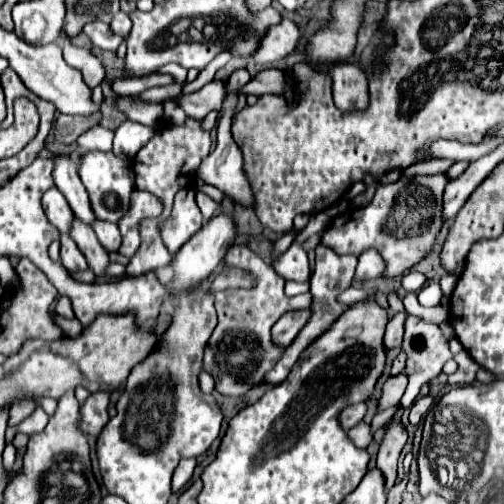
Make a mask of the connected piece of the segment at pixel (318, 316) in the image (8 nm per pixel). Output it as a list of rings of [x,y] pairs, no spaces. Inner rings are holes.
[[[317,245],[315,247],[315,271],[313,271],[313,277],[311,277],[311,295],[313,295],[313,305],[311,305],[311,311],[313,311],[313,319],[309,319],[309,323],[301,329],[301,333],[297,335],[297,339],[287,347],[285,355],[279,359],[279,363],[273,367],[273,371],[269,371],[269,375],[265,377],[265,383],[281,383],[283,379],[287,379],[289,371],[293,369],[293,365],[299,361],[301,353],[317,339],[321,337],[321,333],[325,333],[325,329],[329,329],[341,313],[345,313],[349,309],[349,305],[345,305],[337,301],[337,295],[343,293],[345,289],[349,289],[351,281],[353,281],[353,275],[355,275],[355,267],[357,267],[357,257],[353,255],[337,255],[335,251],[331,251],[329,247],[325,245]]]

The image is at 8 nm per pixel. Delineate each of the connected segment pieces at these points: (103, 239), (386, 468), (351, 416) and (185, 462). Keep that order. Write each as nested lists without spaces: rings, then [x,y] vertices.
[[[95,219],[95,221],[91,223],[91,227],[93,227],[99,243],[105,247],[105,251],[117,251],[117,247],[121,245],[121,235],[119,235],[115,223]]]
[[[395,413],[387,425],[383,427],[383,441],[379,445],[379,455],[377,455],[377,467],[383,471],[385,479],[387,479],[387,489],[395,483],[397,477],[397,459],[401,449],[407,443],[407,429],[401,423],[401,417]]]
[[[355,403],[355,405],[345,407],[345,409],[339,413],[339,423],[341,423],[341,427],[343,427],[345,431],[349,431],[351,427],[355,427],[355,425],[363,419],[365,409],[367,409],[365,403]]]
[[[181,459],[177,465],[177,471],[173,475],[173,491],[179,491],[193,475],[195,469],[195,459]]]

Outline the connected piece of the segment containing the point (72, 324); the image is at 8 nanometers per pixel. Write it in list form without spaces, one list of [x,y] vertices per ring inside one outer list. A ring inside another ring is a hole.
[[[55,313],[55,323],[59,325],[59,329],[65,331],[67,337],[77,337],[81,333],[81,329],[83,329],[83,325],[77,319],[65,319],[65,317],[61,317],[57,313]]]

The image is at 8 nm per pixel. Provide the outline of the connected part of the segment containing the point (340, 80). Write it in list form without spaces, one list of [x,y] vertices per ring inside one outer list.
[[[353,63],[333,67],[333,99],[341,111],[363,111],[369,105],[369,79]]]

